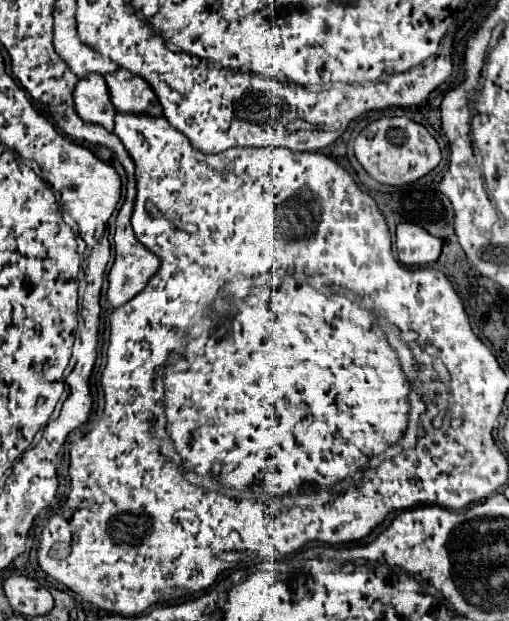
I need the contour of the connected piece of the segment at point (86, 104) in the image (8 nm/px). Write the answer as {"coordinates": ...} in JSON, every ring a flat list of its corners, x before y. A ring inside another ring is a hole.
{"coordinates":[[99,74,81,78,73,92,77,114,83,122,101,124,107,132,115,128,117,110,111,104,111,94,107,92,107,82]]}

